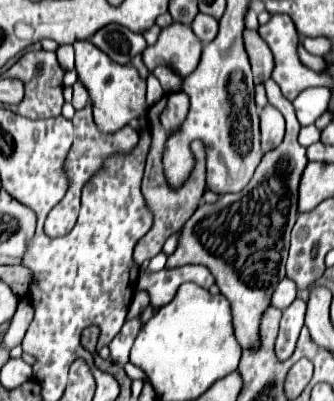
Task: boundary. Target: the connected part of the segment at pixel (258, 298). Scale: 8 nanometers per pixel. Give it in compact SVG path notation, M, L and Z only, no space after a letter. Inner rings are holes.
M274 80L264 82L268 102L278 108L286 120L286 136L282 144L266 152L258 164L250 184L236 194L224 194L216 204L202 204L190 220L184 224L180 244L174 254L168 256L166 268L184 264L206 266L220 286L220 292L230 300L236 338L244 350L260 348L260 322L270 308L272 294L278 282L286 276L284 262L288 256L290 230L296 222L296 190L300 174L306 166L306 148L298 144L300 122L294 114L294 106Z

